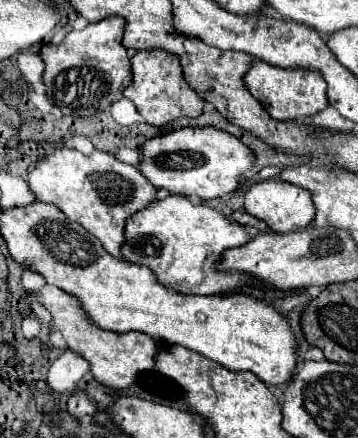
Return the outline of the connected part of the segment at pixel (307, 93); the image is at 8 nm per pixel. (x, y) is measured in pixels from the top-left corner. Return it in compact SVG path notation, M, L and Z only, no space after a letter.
M254 61L250 71L244 77L244 83L248 91L264 105L264 109L280 121L292 121L292 119L306 119L322 109L328 107L326 97L326 81L320 71L314 69L282 69L276 65L270 65L266 61Z

